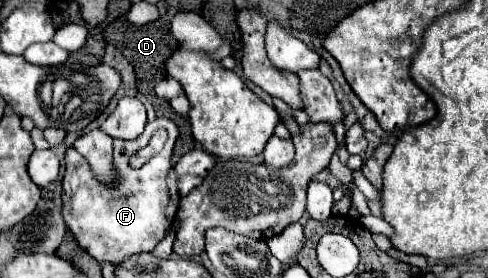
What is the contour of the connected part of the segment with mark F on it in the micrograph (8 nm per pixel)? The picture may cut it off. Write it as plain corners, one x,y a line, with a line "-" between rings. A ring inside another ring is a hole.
156,118
146,124
146,130
136,140
114,140
114,160
112,172
116,180
112,184
100,182
88,160
78,154
74,148
66,150
66,174
62,182
62,200
64,200
64,222
74,234
74,240
98,262
118,262
136,252
152,252
156,244
172,228
174,216
178,212
180,194
178,194
178,174
172,164
172,150
178,138
178,128
170,118
-
166,128
168,140
160,154
148,160
142,168
134,170
128,166
128,158
144,148
154,134
154,130

